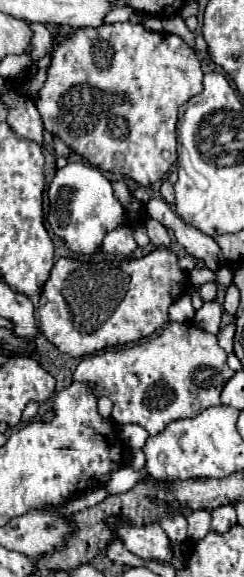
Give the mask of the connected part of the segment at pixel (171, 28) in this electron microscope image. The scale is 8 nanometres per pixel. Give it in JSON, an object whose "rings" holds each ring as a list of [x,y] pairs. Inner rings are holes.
{"rings":[[[169,16],[169,18],[163,18],[163,30],[169,32],[169,34],[177,34],[181,36],[193,50],[195,50],[195,34],[187,28],[185,20],[181,16]]]}

